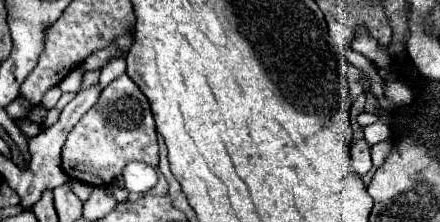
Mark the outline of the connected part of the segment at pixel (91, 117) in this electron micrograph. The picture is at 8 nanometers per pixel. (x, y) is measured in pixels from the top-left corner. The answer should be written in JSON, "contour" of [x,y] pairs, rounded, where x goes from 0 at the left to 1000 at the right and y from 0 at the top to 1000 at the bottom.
{"contour":[[[275,338],[234,401],[216,482],[207,482],[152,608],[139,680],[139,761],[157,806],[234,842],[252,833],[298,725],[357,752],[357,599],[334,437],[293,338]]]}

